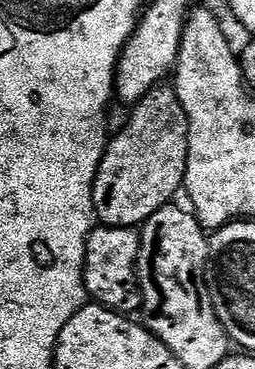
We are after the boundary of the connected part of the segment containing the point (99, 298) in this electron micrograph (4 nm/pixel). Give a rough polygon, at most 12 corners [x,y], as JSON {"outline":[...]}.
{"outline":[[101,225],[85,248],[86,294],[104,309],[141,308],[136,228]]}

